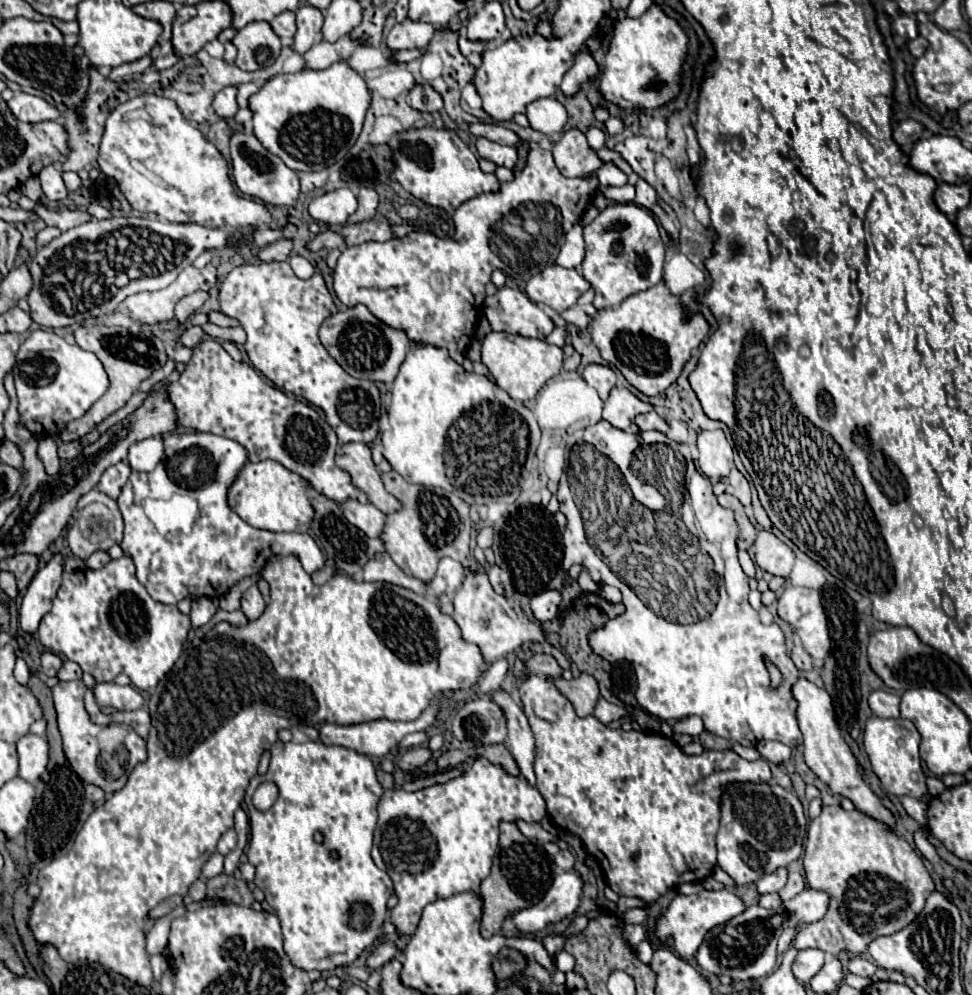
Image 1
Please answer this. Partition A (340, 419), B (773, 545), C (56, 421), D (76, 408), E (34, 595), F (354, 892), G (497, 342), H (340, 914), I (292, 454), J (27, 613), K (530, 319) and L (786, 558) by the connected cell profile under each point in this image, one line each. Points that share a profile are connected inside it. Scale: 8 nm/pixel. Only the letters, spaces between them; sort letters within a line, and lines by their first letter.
A
B L
C D
E J
F H
G
I
K

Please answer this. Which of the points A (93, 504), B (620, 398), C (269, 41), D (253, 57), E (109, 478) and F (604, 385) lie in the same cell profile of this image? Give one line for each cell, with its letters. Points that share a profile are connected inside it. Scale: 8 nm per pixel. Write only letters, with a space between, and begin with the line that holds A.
A
B
C D
E
F

